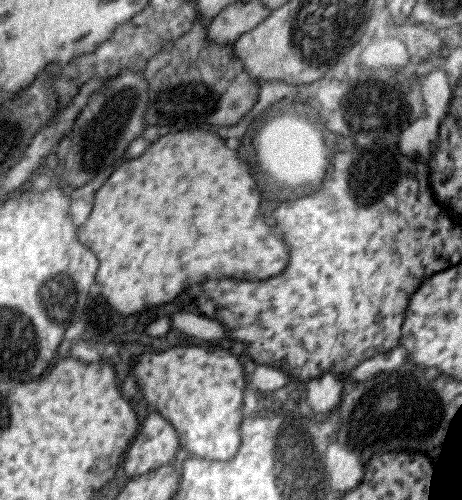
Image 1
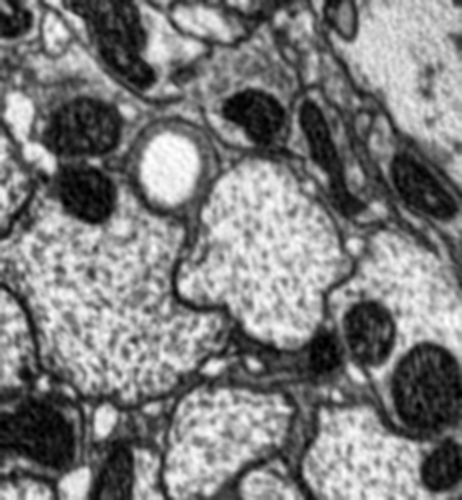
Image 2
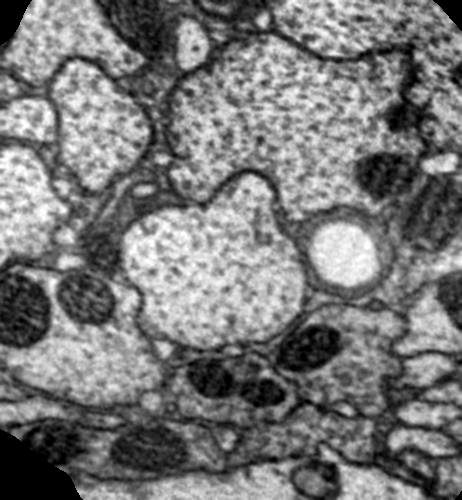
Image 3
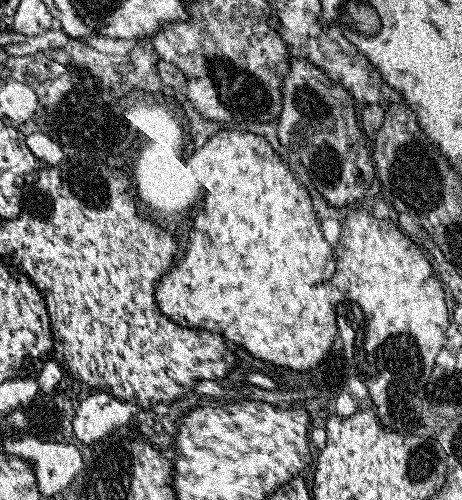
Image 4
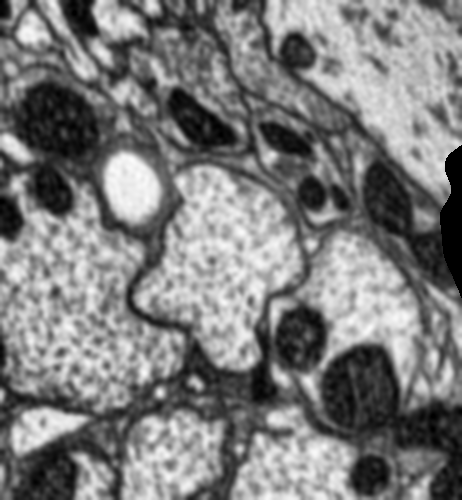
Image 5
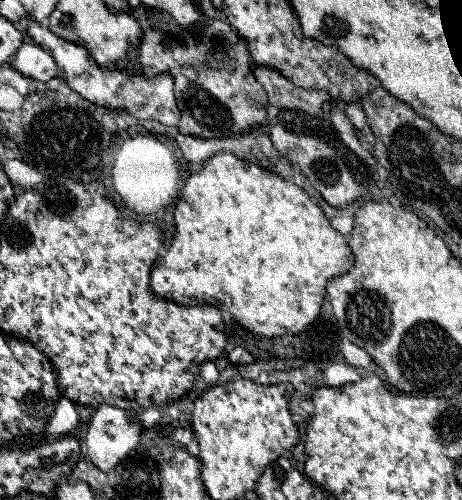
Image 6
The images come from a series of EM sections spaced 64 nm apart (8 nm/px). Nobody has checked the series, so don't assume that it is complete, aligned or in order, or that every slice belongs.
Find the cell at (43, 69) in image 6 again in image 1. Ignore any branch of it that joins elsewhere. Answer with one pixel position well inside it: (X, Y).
(400, 7)

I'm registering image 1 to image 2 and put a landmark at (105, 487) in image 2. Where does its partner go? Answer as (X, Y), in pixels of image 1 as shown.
(307, 462)

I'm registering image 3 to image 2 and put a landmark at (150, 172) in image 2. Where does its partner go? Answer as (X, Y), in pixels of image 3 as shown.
(356, 234)

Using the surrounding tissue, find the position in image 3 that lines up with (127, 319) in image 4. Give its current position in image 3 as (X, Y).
(259, 130)

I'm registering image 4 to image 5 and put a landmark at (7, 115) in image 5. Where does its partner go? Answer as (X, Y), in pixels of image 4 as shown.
(37, 120)

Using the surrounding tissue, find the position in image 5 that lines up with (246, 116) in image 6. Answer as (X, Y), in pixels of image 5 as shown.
(227, 128)

